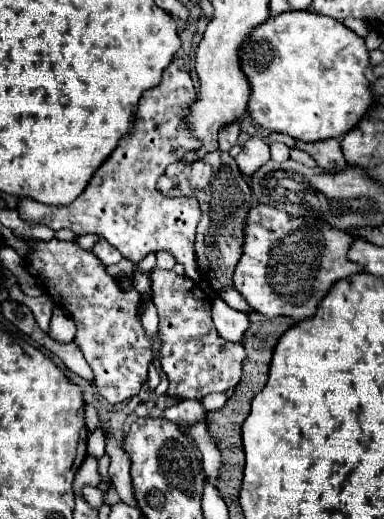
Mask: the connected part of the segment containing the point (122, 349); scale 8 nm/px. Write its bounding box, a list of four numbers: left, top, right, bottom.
[25,241,151,403]

